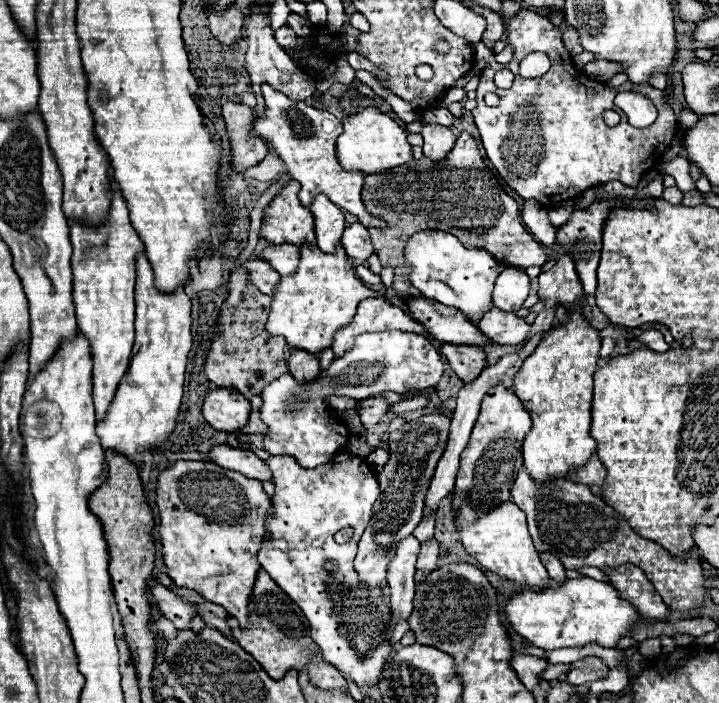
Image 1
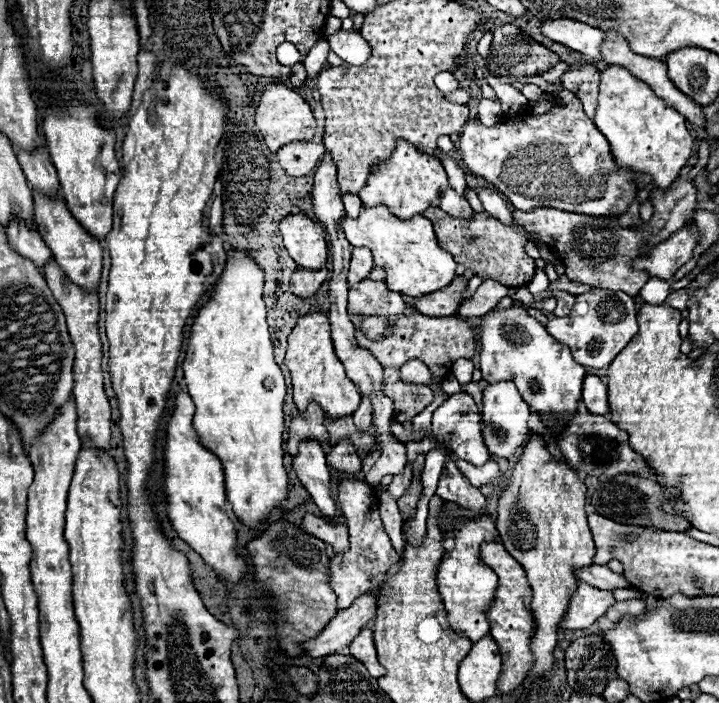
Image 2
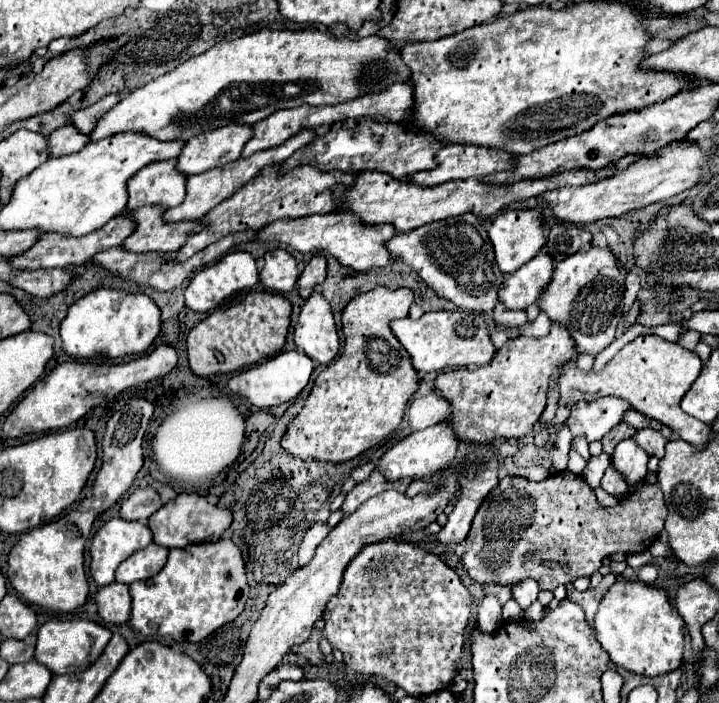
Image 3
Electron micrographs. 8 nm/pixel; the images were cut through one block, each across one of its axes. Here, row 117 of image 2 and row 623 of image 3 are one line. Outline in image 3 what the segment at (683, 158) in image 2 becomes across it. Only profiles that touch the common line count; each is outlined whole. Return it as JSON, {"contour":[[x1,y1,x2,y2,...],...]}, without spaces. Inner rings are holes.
{"contour":[[618,580,600,602,594,630,612,662,628,672,656,678,678,670,682,664,684,624,662,588,634,580]]}

